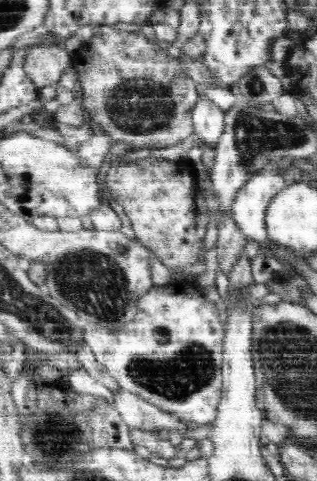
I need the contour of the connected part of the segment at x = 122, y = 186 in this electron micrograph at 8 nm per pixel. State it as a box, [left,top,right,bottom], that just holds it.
[108,157,200,270]

